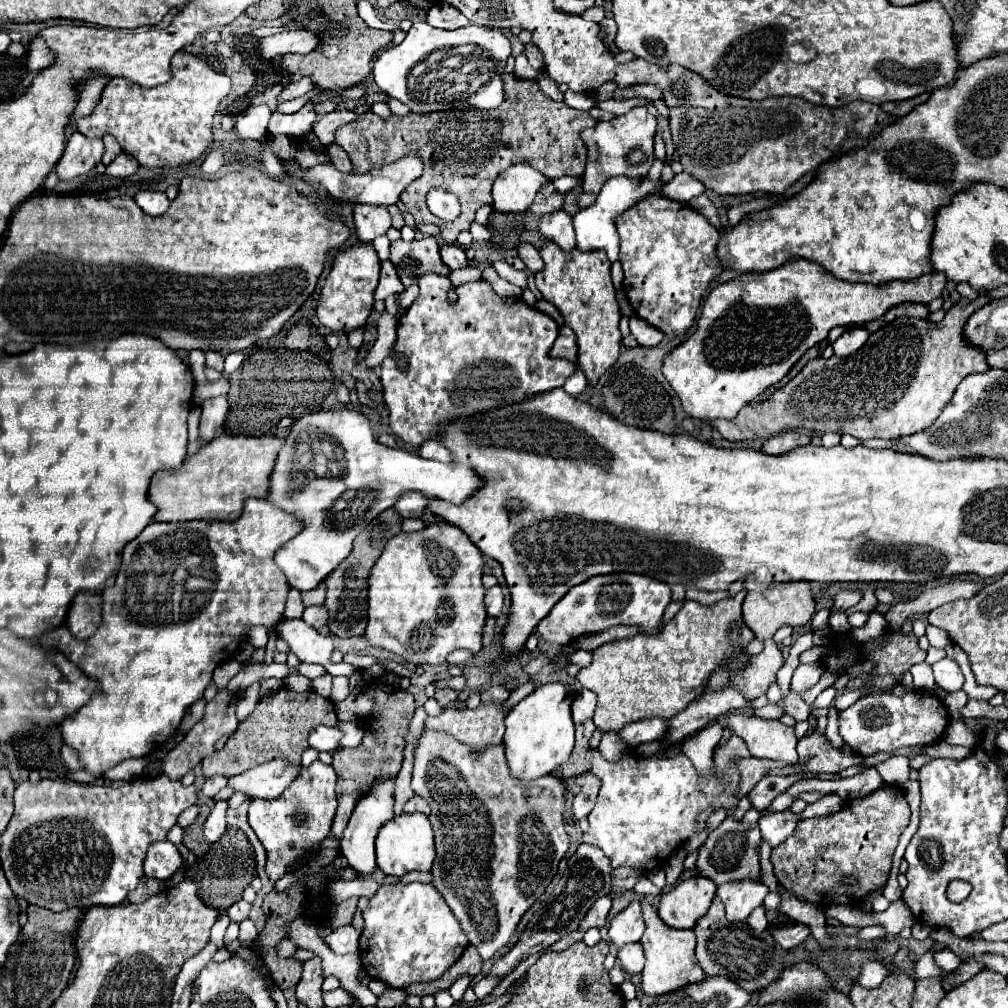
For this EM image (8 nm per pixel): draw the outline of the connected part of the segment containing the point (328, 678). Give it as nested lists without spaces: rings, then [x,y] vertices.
[[[328,673],[312,681],[312,689],[316,693],[320,693],[322,697],[330,697],[330,685],[332,685],[332,675],[328,675]]]

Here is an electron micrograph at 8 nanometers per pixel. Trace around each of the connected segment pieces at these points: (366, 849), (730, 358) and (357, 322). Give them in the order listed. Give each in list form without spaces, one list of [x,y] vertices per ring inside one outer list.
[[[384,781],[384,783],[378,783],[378,787],[374,787],[366,799],[362,799],[358,805],[356,805],[356,811],[352,813],[346,829],[344,829],[344,835],[340,839],[340,847],[342,847],[342,855],[346,857],[348,865],[360,875],[372,875],[374,869],[376,869],[376,853],[374,853],[374,839],[376,839],[376,831],[380,827],[380,823],[386,823],[388,819],[392,819],[394,811],[392,811],[392,797],[394,793],[394,781]]]
[[[794,259],[766,273],[744,273],[732,281],[716,285],[710,291],[704,299],[696,331],[664,357],[662,373],[692,419],[734,419],[744,405],[758,397],[766,387],[778,383],[812,345],[824,341],[832,327],[864,325],[904,301],[930,303],[942,295],[944,287],[946,279],[940,273],[920,275],[910,281],[888,281],[882,285],[848,283],[836,279],[824,267],[808,259]]]
[[[358,243],[338,253],[332,261],[332,269],[320,291],[320,301],[316,307],[320,323],[334,333],[350,333],[352,329],[366,325],[366,319],[374,305],[372,295],[378,285],[378,275],[380,275],[380,259],[370,243]]]

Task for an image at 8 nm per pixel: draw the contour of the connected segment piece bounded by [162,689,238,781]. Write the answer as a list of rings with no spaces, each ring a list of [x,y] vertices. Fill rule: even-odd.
[[[220,691],[208,705],[206,705],[206,713],[204,717],[186,733],[186,737],[172,749],[164,755],[162,759],[162,767],[164,767],[164,773],[172,779],[172,781],[180,781],[188,771],[192,771],[204,757],[212,755],[216,749],[216,741],[234,733],[236,727],[238,727],[238,719],[234,715],[234,709],[236,709],[236,695],[230,693],[230,691]]]

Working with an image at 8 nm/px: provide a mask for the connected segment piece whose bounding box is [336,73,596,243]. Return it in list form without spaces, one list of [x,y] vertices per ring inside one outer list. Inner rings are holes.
[[[504,73],[504,89],[508,95],[506,103],[490,111],[452,109],[432,115],[390,115],[388,119],[380,119],[372,111],[366,111],[336,131],[336,143],[350,155],[356,173],[366,173],[416,153],[424,163],[424,173],[402,191],[400,201],[416,223],[438,225],[442,237],[452,243],[460,231],[468,231],[476,209],[484,203],[492,203],[492,183],[504,169],[528,163],[550,181],[562,175],[580,177],[584,173],[586,145],[580,139],[580,131],[594,127],[596,119],[592,119],[588,111],[582,113],[568,107],[564,101],[556,103],[548,99],[534,79],[520,79],[514,73]],[[432,187],[446,189],[458,197],[462,205],[458,219],[442,221],[430,213],[426,193]]]

